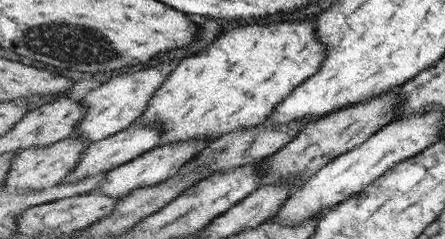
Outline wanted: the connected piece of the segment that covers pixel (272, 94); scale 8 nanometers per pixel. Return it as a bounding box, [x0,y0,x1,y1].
[139,20,326,145]

